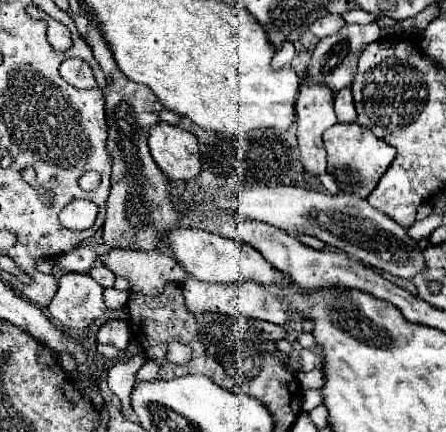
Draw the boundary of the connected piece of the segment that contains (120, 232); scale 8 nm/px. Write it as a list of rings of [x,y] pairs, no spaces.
[[[90,18],[90,34],[88,34],[88,44],[92,46],[92,54],[98,60],[98,64],[104,70],[104,76],[108,80],[104,88],[104,100],[106,100],[106,118],[108,118],[108,140],[106,148],[112,160],[112,190],[106,206],[106,220],[104,220],[104,244],[112,248],[136,248],[136,250],[156,250],[160,244],[160,234],[174,228],[178,224],[178,212],[170,202],[170,186],[168,178],[162,174],[162,170],[152,162],[150,148],[146,144],[148,138],[148,128],[158,124],[158,114],[164,110],[164,106],[154,98],[154,94],[148,90],[144,84],[136,84],[128,80],[116,66],[108,44],[104,42],[98,24]]]

